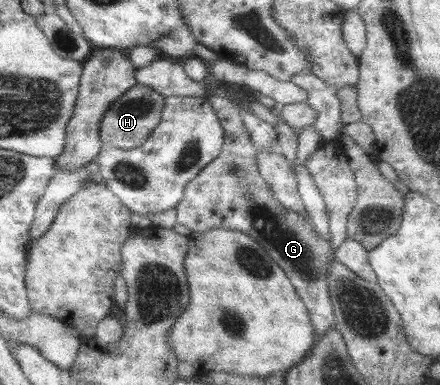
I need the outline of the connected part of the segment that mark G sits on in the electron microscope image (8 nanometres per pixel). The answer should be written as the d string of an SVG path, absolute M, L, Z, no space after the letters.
M210 95L208 102L210 102L224 129L222 150L212 162L208 163L190 182L186 183L183 197L175 208L177 210L177 224L184 224L191 231L204 232L213 228L226 228L228 230L239 230L252 236L268 252L272 260L284 270L284 274L288 276L292 287L296 288L302 303L310 312L315 335L322 336L324 332L328 332L328 328L335 327L332 302L330 302L330 294L328 294L329 262L331 262L333 256L335 257L335 249L331 247L330 242L318 234L312 223L307 223L300 215L297 215L297 212L284 208L275 199L268 183L259 173L257 167L259 150L252 142L249 132L242 122L241 109L238 104L218 95Z

